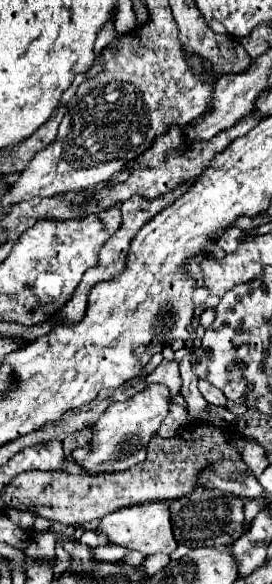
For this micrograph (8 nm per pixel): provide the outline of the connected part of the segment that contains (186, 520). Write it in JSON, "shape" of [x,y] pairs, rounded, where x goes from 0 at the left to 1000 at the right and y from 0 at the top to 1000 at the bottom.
{"shape":[[[732,832],[710,846],[629,860],[629,894],[636,894],[643,925],[688,938],[717,938],[717,935],[842,938],[893,914],[893,901],[901,901],[893,866],[901,856],[864,846],[835,846],[805,836]]]}

